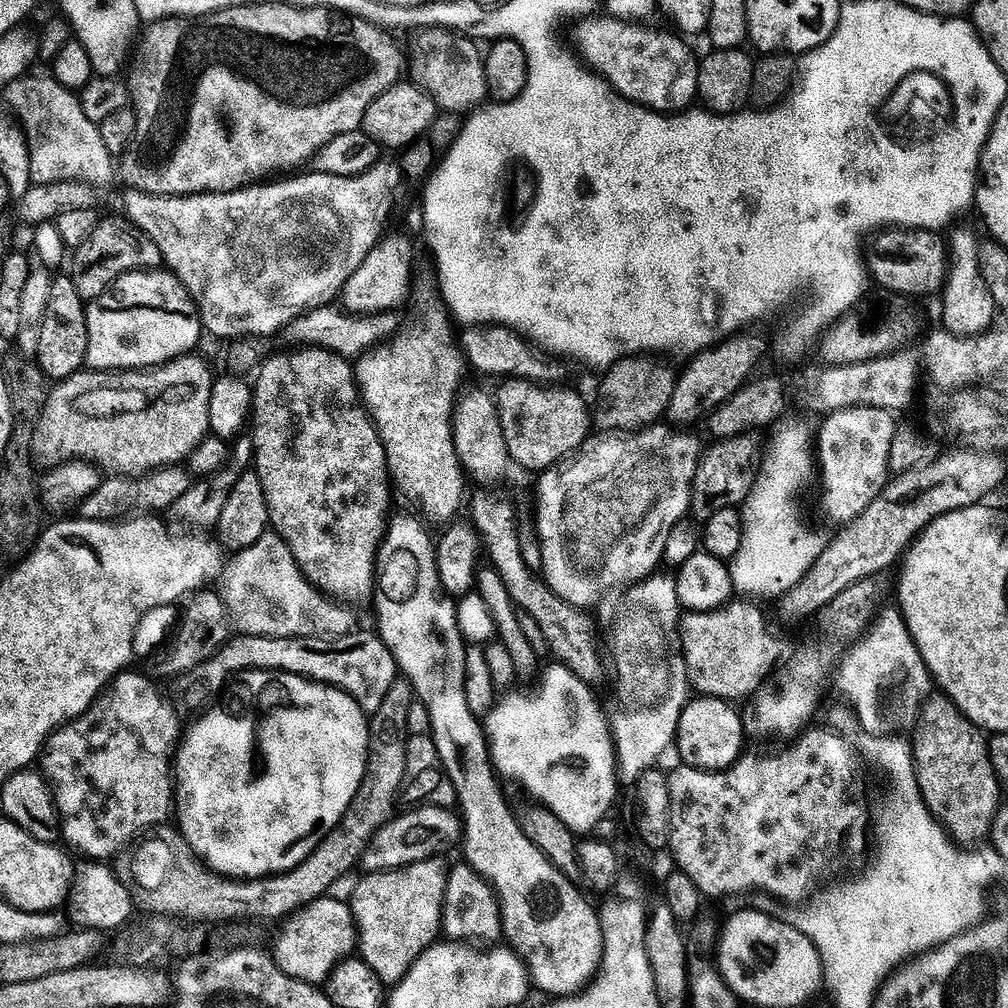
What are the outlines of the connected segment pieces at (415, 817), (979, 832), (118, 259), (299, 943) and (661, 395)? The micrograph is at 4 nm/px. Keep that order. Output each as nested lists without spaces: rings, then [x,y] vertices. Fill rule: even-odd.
[[[422,806],[404,816],[395,817],[378,828],[371,837],[372,846],[370,848],[374,856],[375,871],[395,871],[398,868],[408,867],[420,861],[437,859],[445,855],[452,846],[456,847],[463,841],[463,819],[456,813],[450,812],[440,806]],[[418,827],[422,830],[430,830],[430,833],[423,842],[418,840],[406,844],[406,840],[411,836],[412,831]]]
[[[933,694],[924,701],[916,720],[916,733],[910,736],[911,756],[915,760],[918,786],[926,806],[943,824],[953,840],[964,846],[972,846],[975,840],[989,839],[996,811],[1002,807],[1002,789],[994,774],[988,749],[989,737],[968,719],[960,707],[943,694]]]
[[[112,216],[109,220],[101,219],[94,234],[90,234],[90,238],[86,238],[86,242],[82,242],[82,246],[75,249],[73,256],[76,257],[73,260],[71,257],[70,275],[74,290],[78,290],[78,294],[86,302],[98,299],[112,287],[115,280],[128,272],[156,270],[161,267],[162,257],[158,245],[131,219],[121,216]]]
[[[323,898],[313,901],[299,913],[276,944],[276,965],[290,978],[320,986],[332,972],[357,951],[358,929],[351,907],[340,900]]]
[[[625,358],[612,365],[608,376],[600,384],[600,396],[604,400],[616,400],[612,404],[612,412],[604,416],[604,420],[612,428],[636,428],[656,426],[668,415],[671,398],[675,392],[677,377],[671,376],[662,367],[650,364],[646,358]]]

